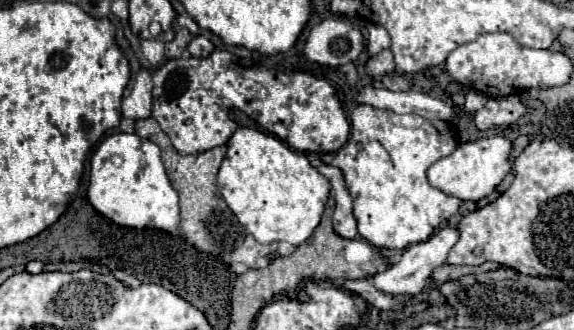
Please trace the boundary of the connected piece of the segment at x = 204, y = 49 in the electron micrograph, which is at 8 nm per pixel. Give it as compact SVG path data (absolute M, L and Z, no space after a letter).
M194 36L194 38L190 40L190 44L188 44L190 56L196 56L196 58L208 56L212 50L214 50L214 44L212 44L208 38L204 38L204 36Z

